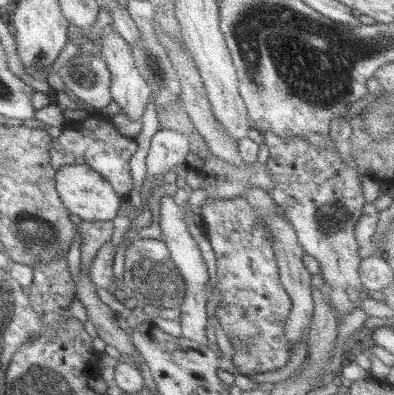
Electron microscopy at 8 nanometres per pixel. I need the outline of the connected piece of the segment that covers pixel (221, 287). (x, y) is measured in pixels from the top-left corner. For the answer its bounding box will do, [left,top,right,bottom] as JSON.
[197,199,291,375]

